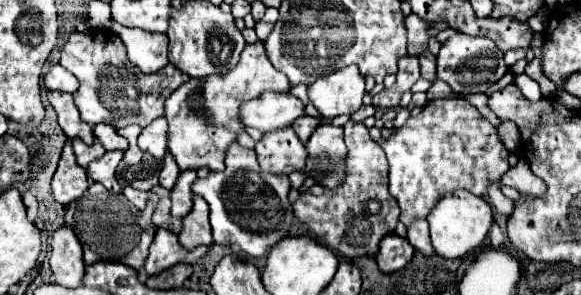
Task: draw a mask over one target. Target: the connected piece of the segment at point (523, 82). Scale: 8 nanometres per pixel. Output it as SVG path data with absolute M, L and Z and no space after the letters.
M525 73L521 74L520 78L515 78L514 81L520 89L523 89L523 91L525 91L523 95L525 95L528 100L536 102L543 97L539 84L537 84L537 82L529 78Z

